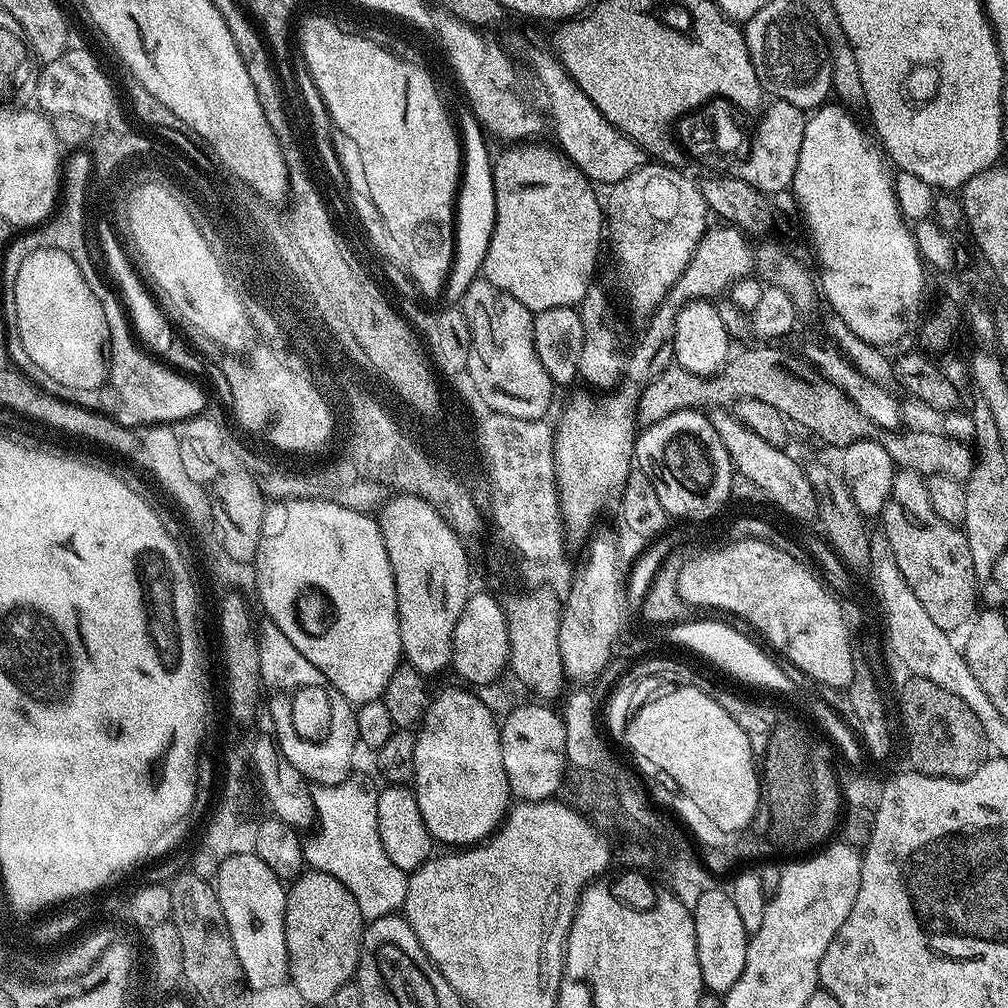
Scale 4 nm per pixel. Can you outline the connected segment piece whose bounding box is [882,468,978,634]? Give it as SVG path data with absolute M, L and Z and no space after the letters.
M899 469L892 483L892 496L882 513L883 520L882 535L893 550L902 578L909 583L914 597L922 602L931 622L949 634L955 633L955 628L963 629L978 612L973 559L963 531L938 518L930 502L927 479L917 472Z

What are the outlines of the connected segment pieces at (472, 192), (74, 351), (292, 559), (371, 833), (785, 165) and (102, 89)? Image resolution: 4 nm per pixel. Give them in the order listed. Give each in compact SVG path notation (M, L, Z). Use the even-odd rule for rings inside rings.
M469 110L463 112L460 120L458 116L458 135L462 141L462 175L454 209L454 255L452 268L448 271L448 282L442 293L443 299L448 299L447 303L452 306L459 305L463 301L470 282L481 275L496 221L494 178L492 177L494 160L491 155L488 157L487 142L489 141L474 113Z
M40 249L30 253L21 262L13 284L14 307L17 311L18 334L31 360L39 365L40 369L46 370L46 374L50 374L56 382L78 390L94 392L105 383L108 374L108 323L106 314L102 314L102 302L94 298L84 271L74 259L60 250Z
M327 498L289 499L286 506L288 509L284 512L284 521L281 522L280 529L273 536L272 533L265 535L264 539L260 541L260 549L254 561L256 570L254 591L260 595L260 604L264 607L263 615L272 620L282 630L282 634L286 634L286 638L290 638L290 642L294 642L298 654L302 654L302 658L306 658L306 662L314 662L314 666L318 666L318 670L322 670L322 674L326 674L330 686L334 686L334 690L338 690L338 694L342 694L342 698L346 698L349 704L359 706L371 700L381 699L390 678L402 663L400 650L402 638L398 626L398 598L394 586L394 570L390 570L390 558L386 554L386 542L382 540L379 523L369 513L343 508Z
M349 778L338 782L337 784L321 784L312 788L312 806L315 812L314 828L316 826L316 833L312 837L307 837L304 840L304 859L309 869L325 872L334 878L338 878L338 882L342 882L342 886L346 886L346 890L350 890L350 894L354 894L354 902L358 902L358 910L364 915L365 921L371 922L382 918L383 916L391 916L399 913L403 909L406 902L406 890L408 889L409 873L398 870L398 866L394 866L394 862L390 862L390 857L386 854L385 848L382 846L382 838L378 838L378 802L376 801L377 789L371 788L364 780L355 780Z
M773 99L767 105L760 129L752 140L752 149L748 152L748 161L741 163L738 175L750 186L765 194L772 192L787 193L792 187L794 170L798 170L798 154L802 151L802 134L806 134L805 109L794 106L785 100Z
M84 46L69 47L62 58L56 58L54 62L39 69L34 97L35 103L40 103L37 104L39 111L52 116L60 114L62 118L75 114L90 120L116 120L113 97L118 93L117 89L112 87L106 73L97 74L100 64L96 61L95 54L86 49Z

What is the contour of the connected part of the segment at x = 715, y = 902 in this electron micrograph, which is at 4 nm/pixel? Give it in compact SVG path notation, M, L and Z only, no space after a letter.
M704 888L698 904L692 909L696 945L698 946L698 966L702 970L702 982L705 989L712 994L723 994L738 982L746 966L746 950L750 933L742 926L742 917L734 906L732 897L724 888Z

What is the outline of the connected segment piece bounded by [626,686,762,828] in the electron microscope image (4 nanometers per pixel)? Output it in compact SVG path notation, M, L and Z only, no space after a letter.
M673 687L673 692L661 691L648 700L640 708L635 709L631 714L632 721L629 719L626 726L628 727L628 740L634 741L633 753L640 752L643 757L652 758L655 761L655 767L657 769L664 768L668 775L673 775L676 780L683 783L684 789L690 792L691 797L698 798L698 803L706 808L709 814L716 814L718 822L726 822L731 824L734 828L740 828L738 822L743 822L743 820L753 820L757 819L758 814L756 813L756 807L761 807L762 797L760 787L757 786L754 779L754 762L752 761L752 747L750 746L750 738L746 737L744 731L738 727L737 723L730 719L730 716L726 710L722 710L722 706L718 706L718 702L714 702L714 698L708 696L708 694L703 693L702 690L698 690L694 687Z

